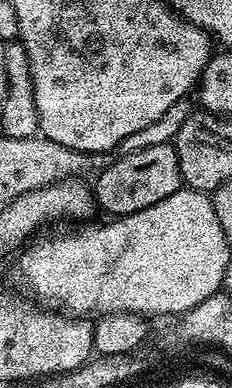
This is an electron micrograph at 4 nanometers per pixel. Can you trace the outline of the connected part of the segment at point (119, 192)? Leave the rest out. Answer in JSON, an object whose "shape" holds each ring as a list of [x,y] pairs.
{"shape":[[[170,144],[153,147],[144,147],[143,150],[127,153],[117,157],[118,161],[111,160],[96,174],[97,185],[95,184],[95,201],[101,205],[114,218],[126,217],[128,213],[143,211],[147,207],[155,207],[159,199],[167,199],[167,195],[175,195],[183,187],[181,172],[179,171],[179,155],[177,149]]]}

